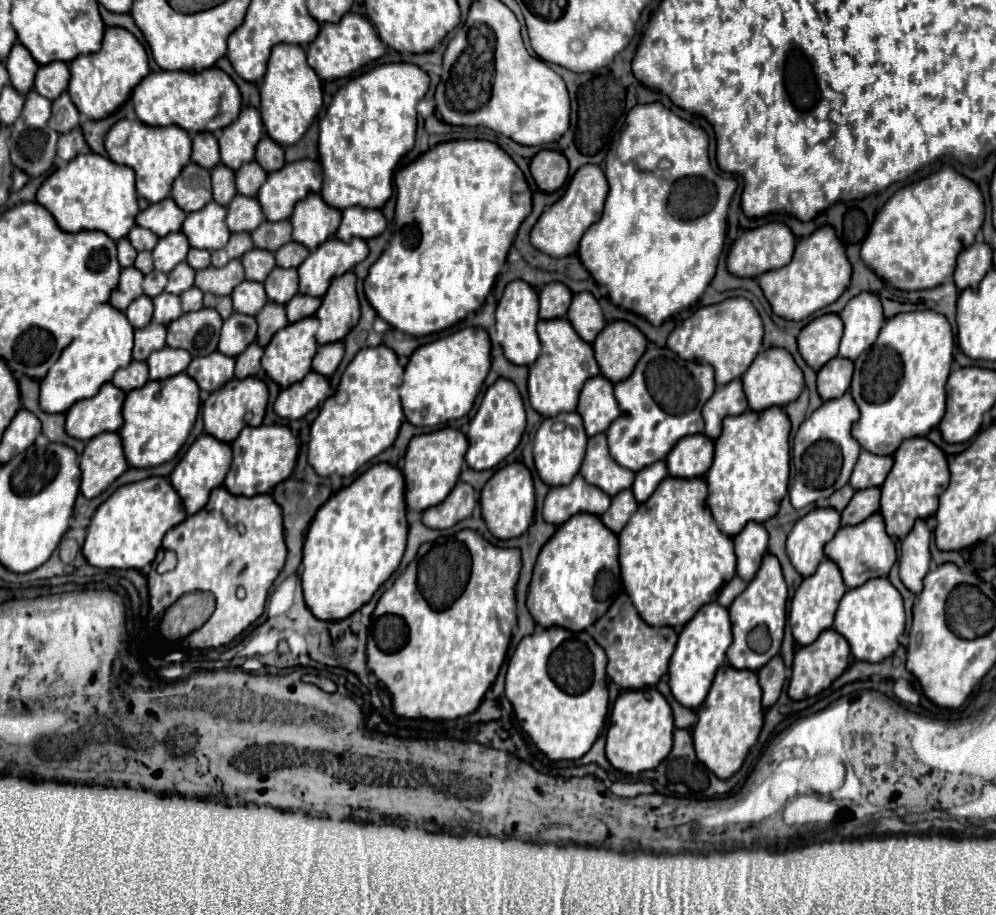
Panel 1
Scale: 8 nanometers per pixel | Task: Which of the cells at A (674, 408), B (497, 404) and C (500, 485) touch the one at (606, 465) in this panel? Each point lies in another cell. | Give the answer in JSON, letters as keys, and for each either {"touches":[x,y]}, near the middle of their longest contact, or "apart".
{"A":{"touches":[613,458]},"B":"apart","C":"apart"}

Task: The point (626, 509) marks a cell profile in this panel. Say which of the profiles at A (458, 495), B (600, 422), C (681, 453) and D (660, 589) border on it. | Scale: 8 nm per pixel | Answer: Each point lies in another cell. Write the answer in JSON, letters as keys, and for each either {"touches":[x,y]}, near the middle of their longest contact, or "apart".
{"A":"apart","B":"apart","C":"apart","D":{"touches":[629,518]}}

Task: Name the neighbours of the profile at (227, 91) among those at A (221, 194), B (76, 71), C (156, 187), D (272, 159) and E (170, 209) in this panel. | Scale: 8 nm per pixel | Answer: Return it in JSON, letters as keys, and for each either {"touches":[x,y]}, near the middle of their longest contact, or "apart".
{"A":"apart","B":{"touches":[137,84]},"C":{"touches":[164,125]},"D":"apart","E":"apart"}

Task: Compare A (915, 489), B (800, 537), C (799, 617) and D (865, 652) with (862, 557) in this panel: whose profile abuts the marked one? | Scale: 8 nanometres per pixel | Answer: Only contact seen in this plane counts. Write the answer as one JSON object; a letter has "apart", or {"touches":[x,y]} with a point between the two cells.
{"A":{"touches":[884,526]},"B":{"touches":[829,541]},"C":{"touches":[839,570]},"D":{"touches":[866,581]}}

